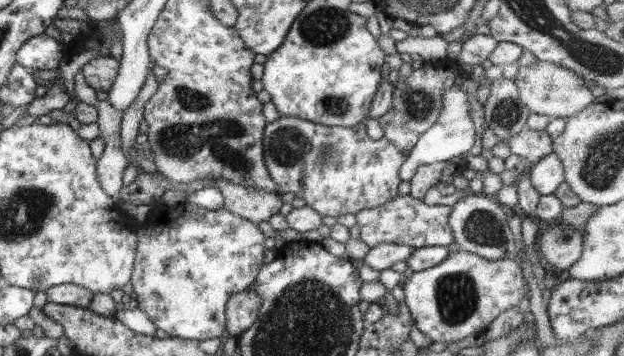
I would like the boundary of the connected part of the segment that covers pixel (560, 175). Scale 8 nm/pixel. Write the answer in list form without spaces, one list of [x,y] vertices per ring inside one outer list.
[[[552,152],[533,164],[529,177],[534,189],[541,196],[550,195],[565,182],[564,166],[558,156]]]

